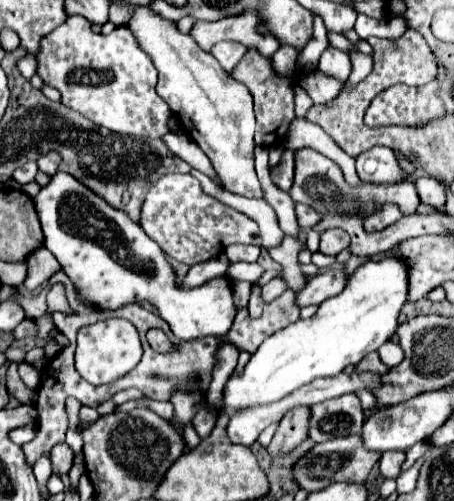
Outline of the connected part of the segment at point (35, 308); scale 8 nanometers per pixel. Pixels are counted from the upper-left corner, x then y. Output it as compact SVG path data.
M44 287L44 289L40 291L40 295L36 295L36 297L32 297L32 299L22 299L22 297L20 297L20 305L24 307L24 311L26 311L26 315L28 315L30 319L46 313L46 293L48 293L48 291L50 291L50 289Z

